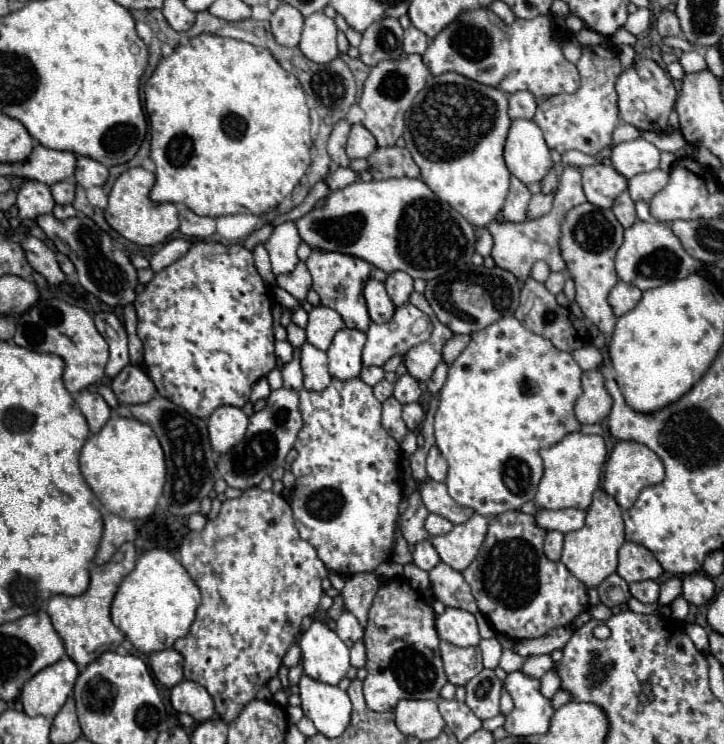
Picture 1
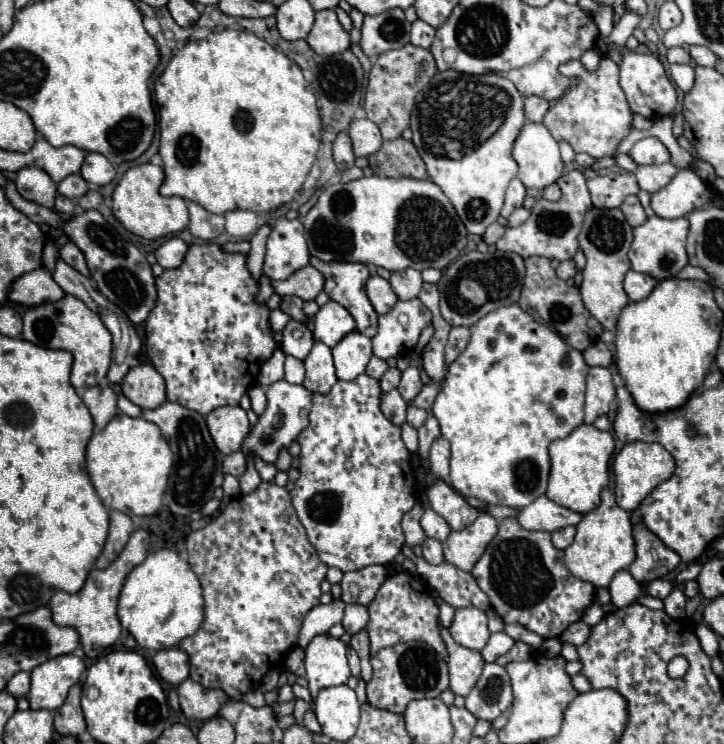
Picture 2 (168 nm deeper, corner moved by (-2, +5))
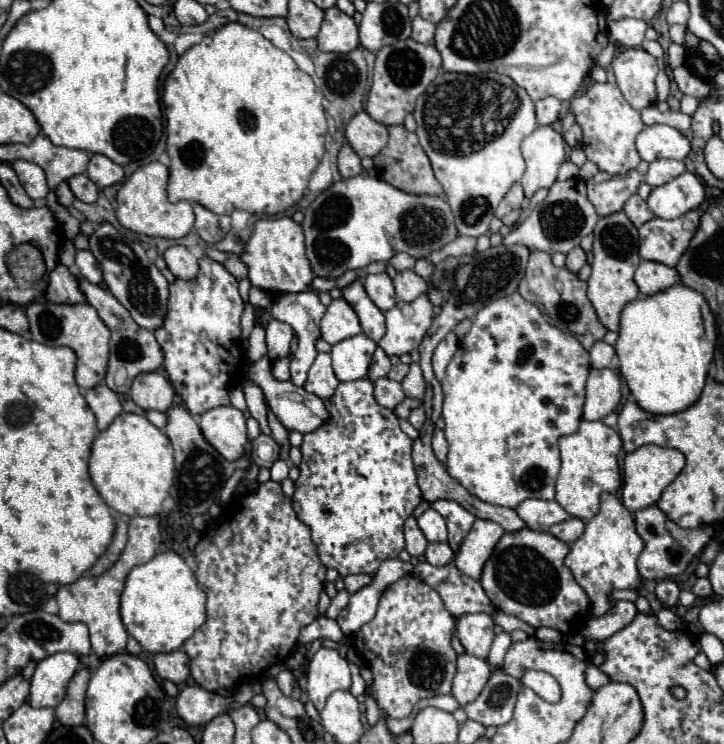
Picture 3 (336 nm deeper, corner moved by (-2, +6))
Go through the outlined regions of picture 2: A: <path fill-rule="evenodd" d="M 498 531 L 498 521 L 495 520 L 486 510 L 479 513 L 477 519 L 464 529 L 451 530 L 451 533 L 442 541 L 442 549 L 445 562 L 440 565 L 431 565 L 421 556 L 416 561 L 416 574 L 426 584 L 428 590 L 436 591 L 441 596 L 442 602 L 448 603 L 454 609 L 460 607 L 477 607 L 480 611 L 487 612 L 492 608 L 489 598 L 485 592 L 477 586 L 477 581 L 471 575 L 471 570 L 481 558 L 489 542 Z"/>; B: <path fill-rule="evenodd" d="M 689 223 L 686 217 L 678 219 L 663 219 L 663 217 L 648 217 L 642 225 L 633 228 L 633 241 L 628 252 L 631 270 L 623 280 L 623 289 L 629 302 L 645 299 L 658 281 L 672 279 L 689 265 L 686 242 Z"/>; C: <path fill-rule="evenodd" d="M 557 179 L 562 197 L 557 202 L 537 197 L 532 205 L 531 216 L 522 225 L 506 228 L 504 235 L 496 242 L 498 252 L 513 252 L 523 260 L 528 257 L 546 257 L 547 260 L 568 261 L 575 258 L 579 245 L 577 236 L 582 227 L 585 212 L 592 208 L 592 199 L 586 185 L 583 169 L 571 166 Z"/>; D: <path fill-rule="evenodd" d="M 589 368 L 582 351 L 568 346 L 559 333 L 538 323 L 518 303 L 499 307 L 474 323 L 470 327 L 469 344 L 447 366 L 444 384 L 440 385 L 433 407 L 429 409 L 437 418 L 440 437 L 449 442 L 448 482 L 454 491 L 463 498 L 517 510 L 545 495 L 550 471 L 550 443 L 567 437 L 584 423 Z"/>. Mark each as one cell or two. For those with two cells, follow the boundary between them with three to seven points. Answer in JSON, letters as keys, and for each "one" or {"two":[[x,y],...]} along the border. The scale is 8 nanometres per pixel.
{"A":{"two":[[445,561],[447,560],[457,567],[470,572]]},"B":{"two":[[631,270],[648,274],[657,281]]},"C":"one","D":"one"}

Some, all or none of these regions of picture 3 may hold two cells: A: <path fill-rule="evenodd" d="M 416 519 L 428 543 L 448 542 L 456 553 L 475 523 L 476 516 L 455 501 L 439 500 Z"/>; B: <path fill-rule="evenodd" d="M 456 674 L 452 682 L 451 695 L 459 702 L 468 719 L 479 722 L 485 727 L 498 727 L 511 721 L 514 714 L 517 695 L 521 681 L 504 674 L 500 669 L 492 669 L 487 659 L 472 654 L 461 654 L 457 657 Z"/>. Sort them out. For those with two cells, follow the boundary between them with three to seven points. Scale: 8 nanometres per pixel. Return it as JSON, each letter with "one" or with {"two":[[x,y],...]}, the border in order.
{"A":{"two":[[430,508],[432,507],[444,519],[448,541]]},"B":{"two":[[493,670],[478,695],[463,707]]}}

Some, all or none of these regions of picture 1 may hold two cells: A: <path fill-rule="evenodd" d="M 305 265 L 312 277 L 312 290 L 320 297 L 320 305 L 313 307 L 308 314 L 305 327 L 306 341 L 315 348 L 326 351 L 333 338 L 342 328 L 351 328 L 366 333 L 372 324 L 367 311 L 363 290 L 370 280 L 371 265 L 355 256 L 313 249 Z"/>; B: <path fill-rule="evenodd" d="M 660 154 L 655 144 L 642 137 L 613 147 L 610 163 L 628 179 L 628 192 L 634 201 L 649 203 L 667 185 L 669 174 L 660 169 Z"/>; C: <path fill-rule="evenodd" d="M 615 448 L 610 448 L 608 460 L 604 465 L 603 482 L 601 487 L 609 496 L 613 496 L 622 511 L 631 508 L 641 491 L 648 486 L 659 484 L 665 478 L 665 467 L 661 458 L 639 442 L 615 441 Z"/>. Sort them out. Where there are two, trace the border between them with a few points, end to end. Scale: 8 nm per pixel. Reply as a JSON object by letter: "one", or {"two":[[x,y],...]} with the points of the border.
{"A":{"two":[[320,305],[332,307],[340,315],[346,326]]},"B":{"two":[[659,168],[656,167],[649,171],[639,172],[628,179]]},"C":"one"}

